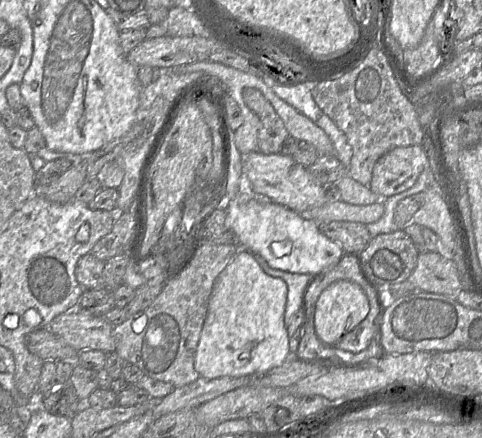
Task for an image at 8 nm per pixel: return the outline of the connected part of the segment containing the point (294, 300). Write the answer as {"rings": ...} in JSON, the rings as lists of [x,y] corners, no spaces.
{"rings":[[[255,255],[256,260],[263,269],[263,271],[275,278],[282,279],[287,285],[287,301],[285,306],[285,326],[290,324],[294,314],[300,309],[306,307],[307,295],[312,284],[313,278],[308,274],[290,273],[278,269],[274,269],[260,256]]]}

